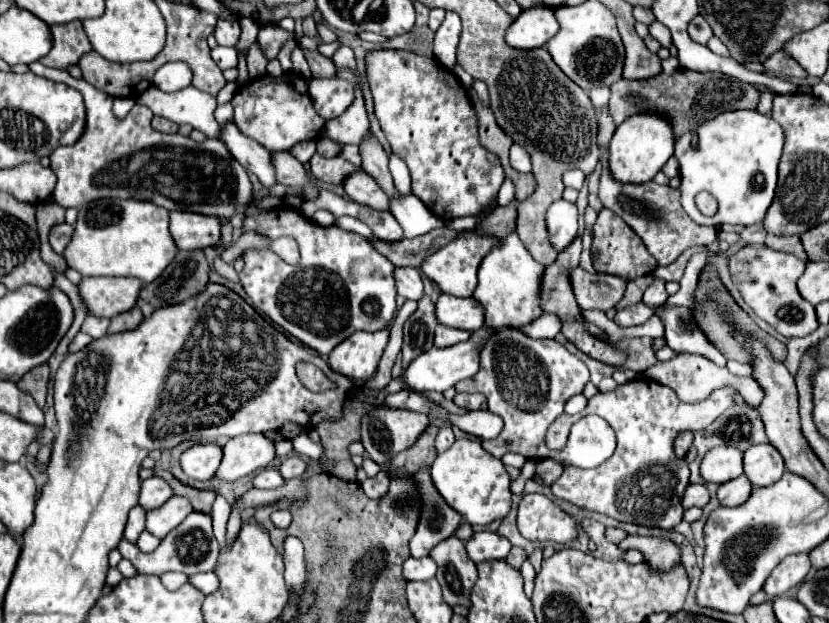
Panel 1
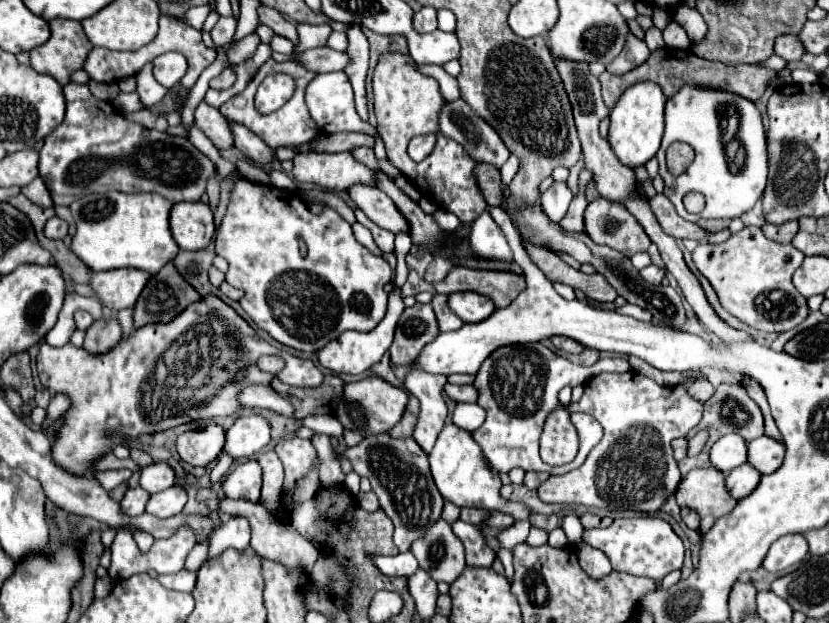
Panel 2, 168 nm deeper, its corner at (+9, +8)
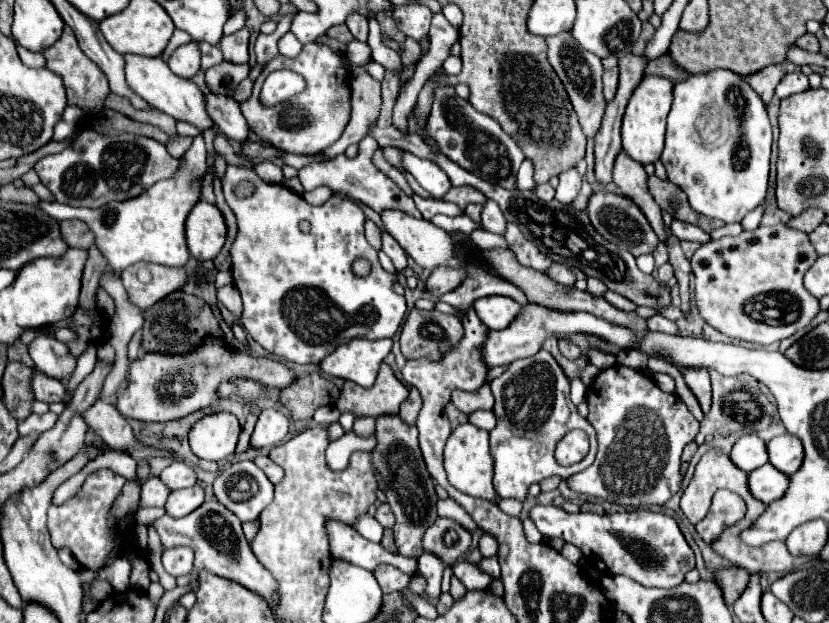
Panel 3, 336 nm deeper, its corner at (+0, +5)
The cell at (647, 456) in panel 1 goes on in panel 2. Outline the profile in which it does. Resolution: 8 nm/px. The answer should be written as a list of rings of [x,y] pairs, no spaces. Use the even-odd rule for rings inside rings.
[[[601,373],[587,381],[585,393],[577,403],[569,403],[567,411],[587,411],[593,415],[605,435],[599,445],[589,453],[587,461],[577,467],[575,471],[569,471],[565,475],[551,475],[547,481],[543,481],[537,489],[539,499],[545,503],[561,503],[561,505],[587,505],[597,509],[629,509],[639,513],[655,513],[663,507],[665,499],[671,497],[681,481],[679,465],[671,451],[671,439],[685,437],[703,415],[703,401],[691,397],[685,387],[663,387],[655,381],[651,381],[645,375],[639,373]]]

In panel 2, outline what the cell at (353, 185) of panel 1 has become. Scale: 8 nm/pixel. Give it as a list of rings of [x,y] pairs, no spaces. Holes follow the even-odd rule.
[[[357,183],[349,189],[349,195],[355,201],[355,205],[379,227],[383,227],[391,233],[409,231],[405,217],[397,211],[395,203],[383,191],[375,189],[375,187],[367,187],[363,183]]]

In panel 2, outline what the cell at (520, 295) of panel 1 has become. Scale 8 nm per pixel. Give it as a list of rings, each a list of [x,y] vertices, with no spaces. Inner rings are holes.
[[[487,211],[479,215],[477,221],[473,223],[469,243],[471,243],[473,257],[483,257],[483,261],[513,263],[513,253],[511,253],[511,247],[507,245],[503,231]]]

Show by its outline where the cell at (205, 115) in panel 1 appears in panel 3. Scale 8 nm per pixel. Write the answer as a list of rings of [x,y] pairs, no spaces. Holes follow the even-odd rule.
[[[228,166],[222,178],[222,188],[226,204],[238,218],[238,236],[230,254],[234,286],[238,288],[244,302],[242,326],[246,328],[248,336],[252,336],[264,350],[294,364],[318,364],[324,356],[336,350],[336,346],[354,338],[380,340],[392,338],[396,334],[406,314],[406,300],[392,290],[396,274],[388,274],[380,266],[378,252],[366,242],[366,216],[354,200],[332,194],[332,198],[322,206],[312,206],[300,194],[284,188],[282,184],[264,182],[252,168],[244,166]],[[240,180],[250,180],[256,186],[256,192],[250,198],[236,198],[232,194],[232,188]],[[302,220],[310,222],[310,232],[300,230],[298,224]],[[356,258],[370,260],[372,272],[368,276],[358,278],[352,274],[350,264]]]

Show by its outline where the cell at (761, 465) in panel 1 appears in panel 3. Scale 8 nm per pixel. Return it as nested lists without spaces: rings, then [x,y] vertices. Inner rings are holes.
[[[782,434],[772,438],[768,442],[768,454],[770,454],[770,464],[774,464],[780,472],[788,476],[794,474],[804,460],[802,442],[792,434]]]

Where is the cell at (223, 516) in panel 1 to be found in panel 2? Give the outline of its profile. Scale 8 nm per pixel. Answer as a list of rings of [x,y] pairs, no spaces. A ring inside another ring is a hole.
[[[222,451],[218,457],[218,462],[210,474],[211,484],[216,484],[225,477],[234,459],[225,451]]]

